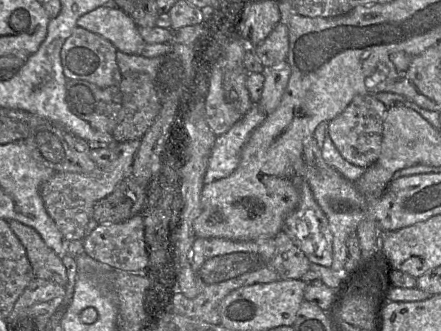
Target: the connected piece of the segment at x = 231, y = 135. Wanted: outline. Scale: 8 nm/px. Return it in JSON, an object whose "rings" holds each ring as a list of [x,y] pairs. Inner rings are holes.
{"rings":[[[253,104],[227,133],[216,137],[204,184],[227,177],[237,168],[245,144],[266,116],[267,114],[257,104]]]}

